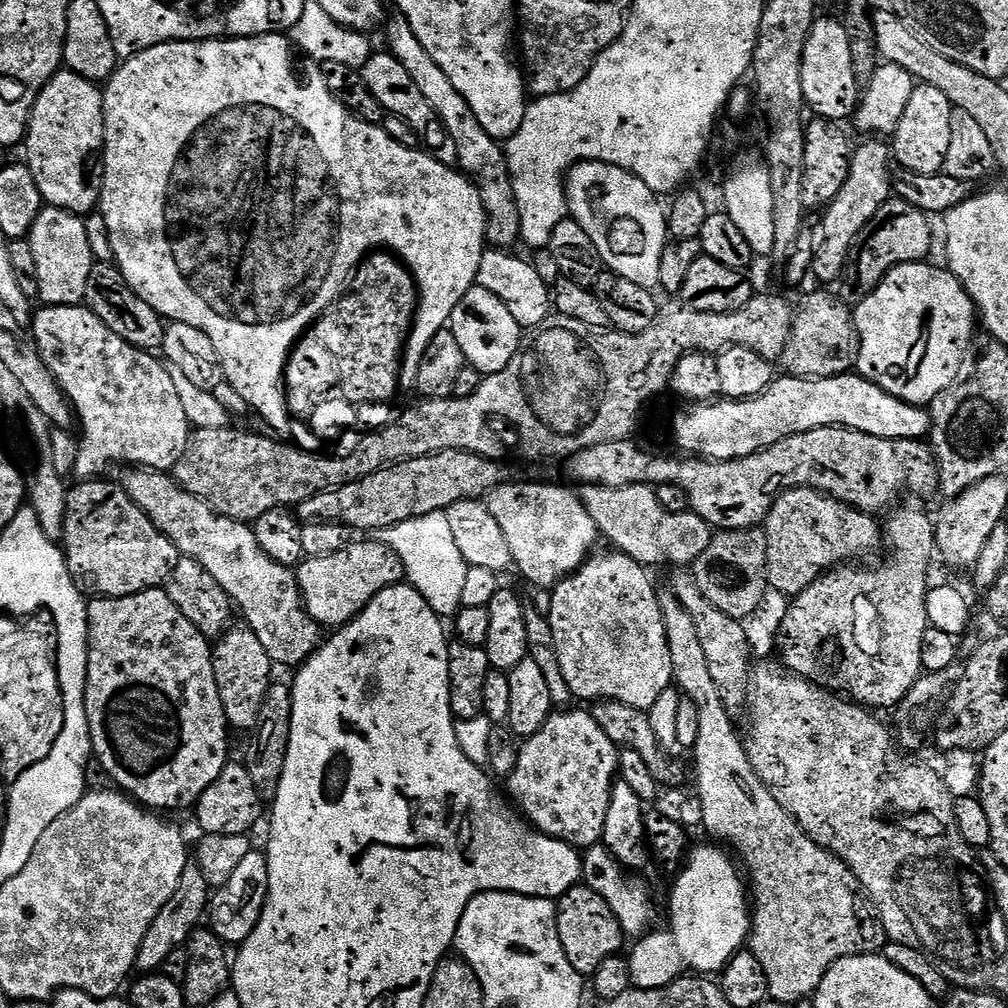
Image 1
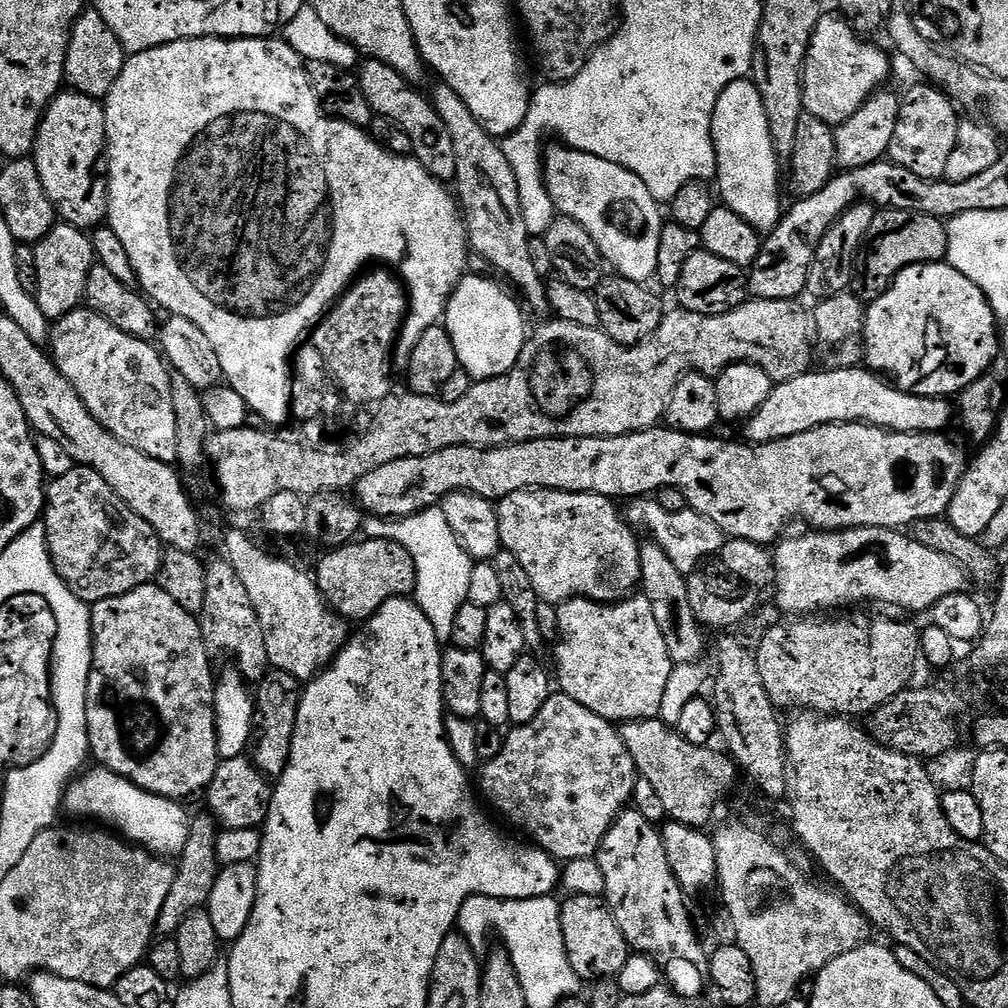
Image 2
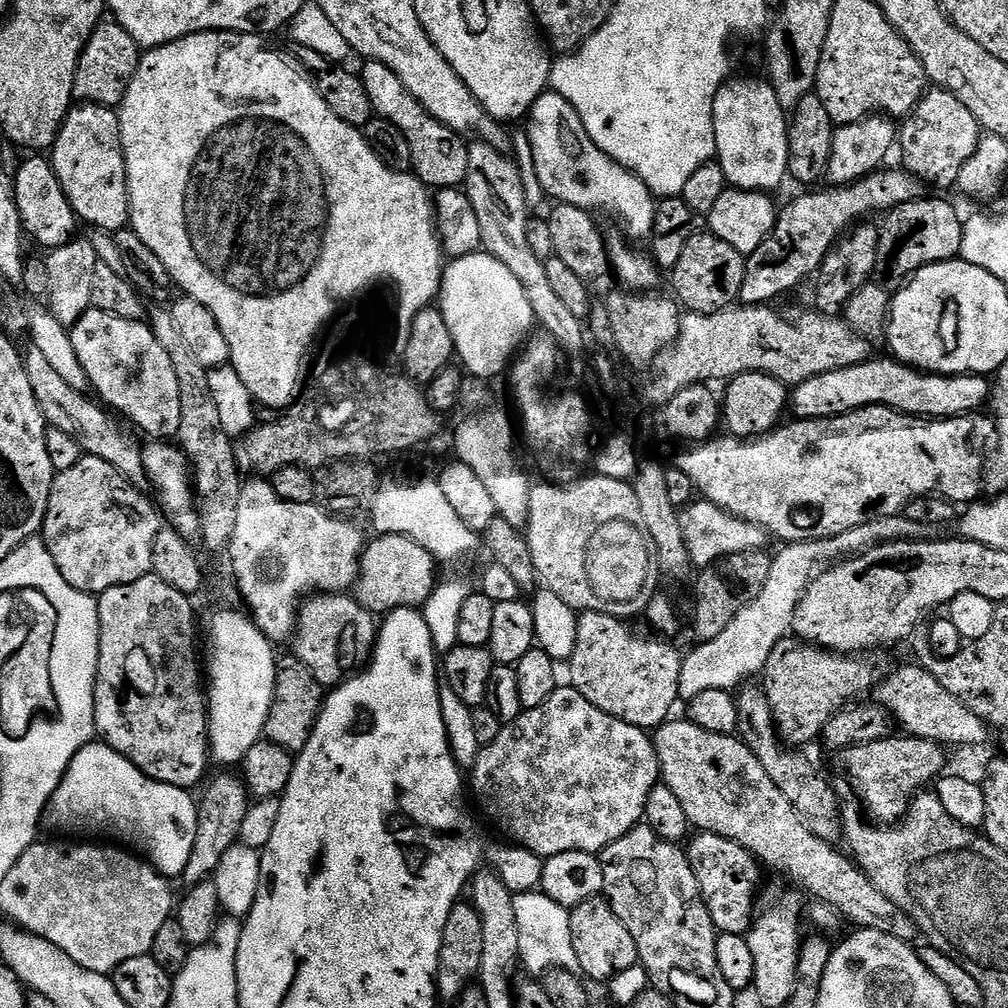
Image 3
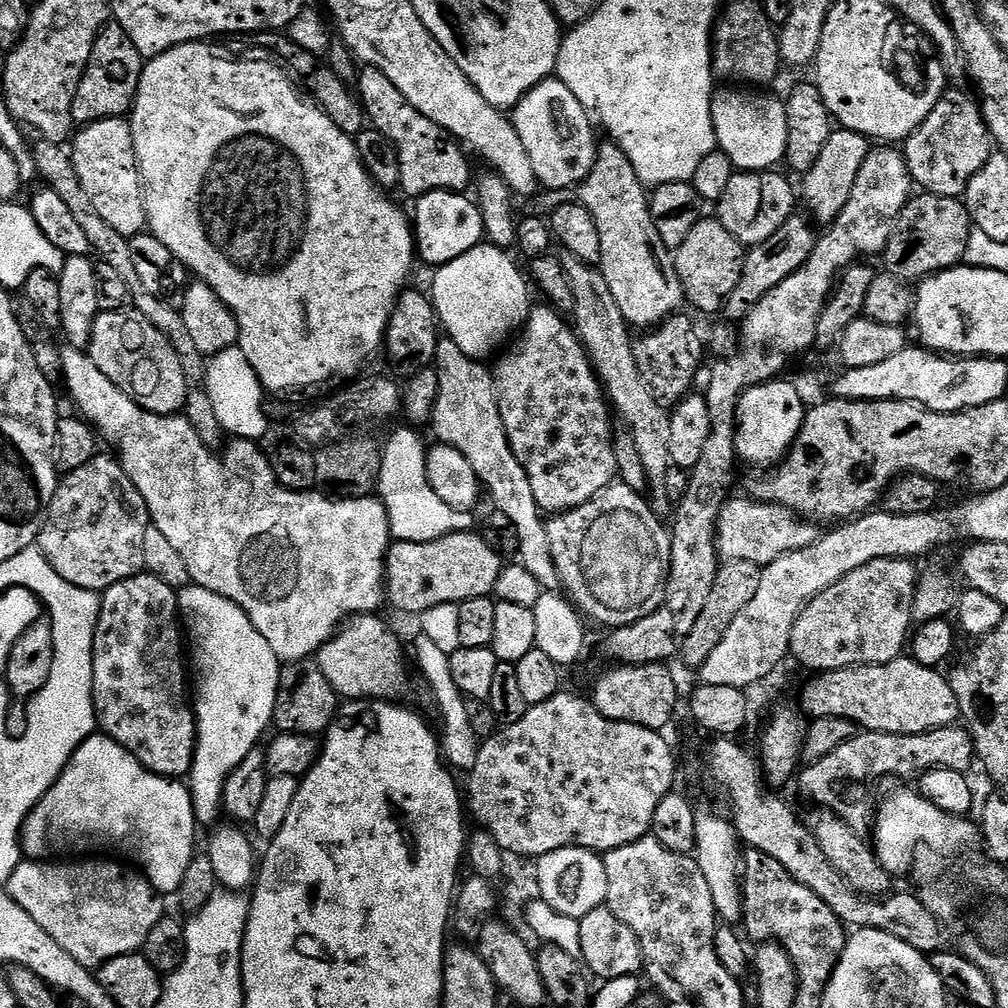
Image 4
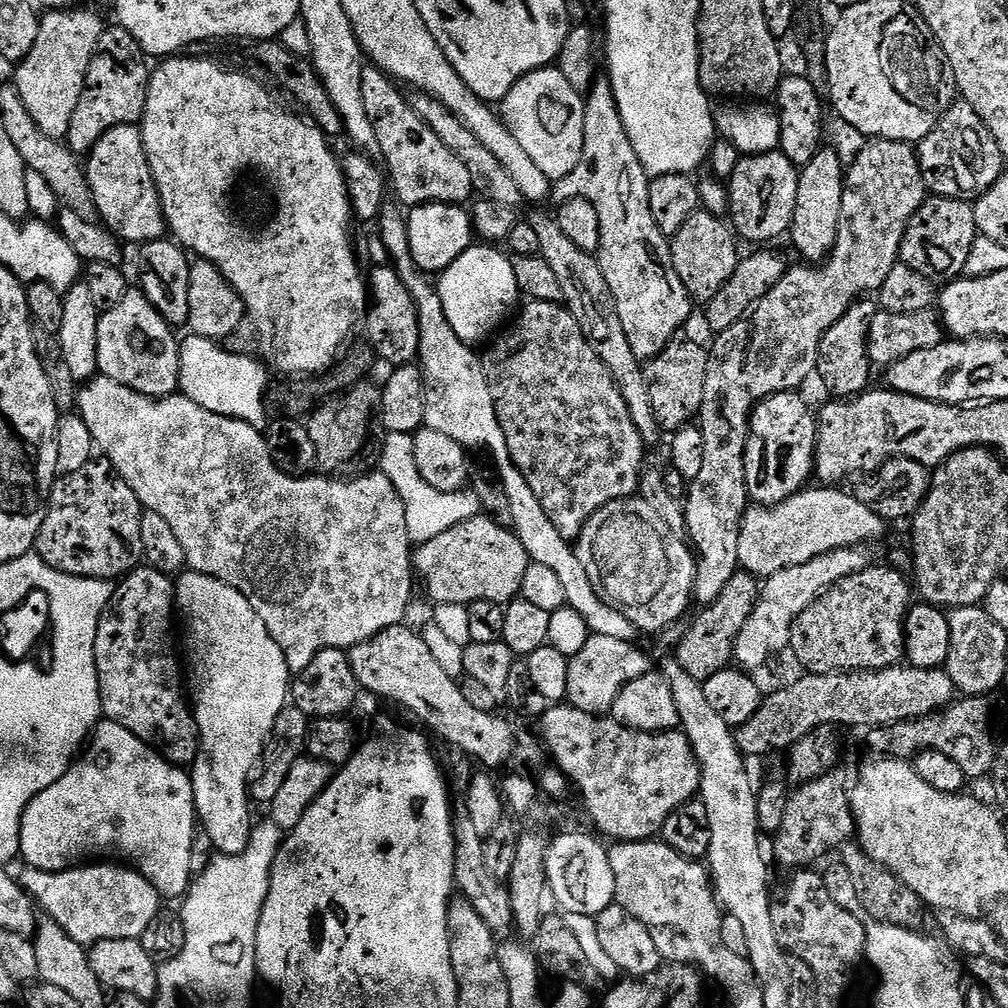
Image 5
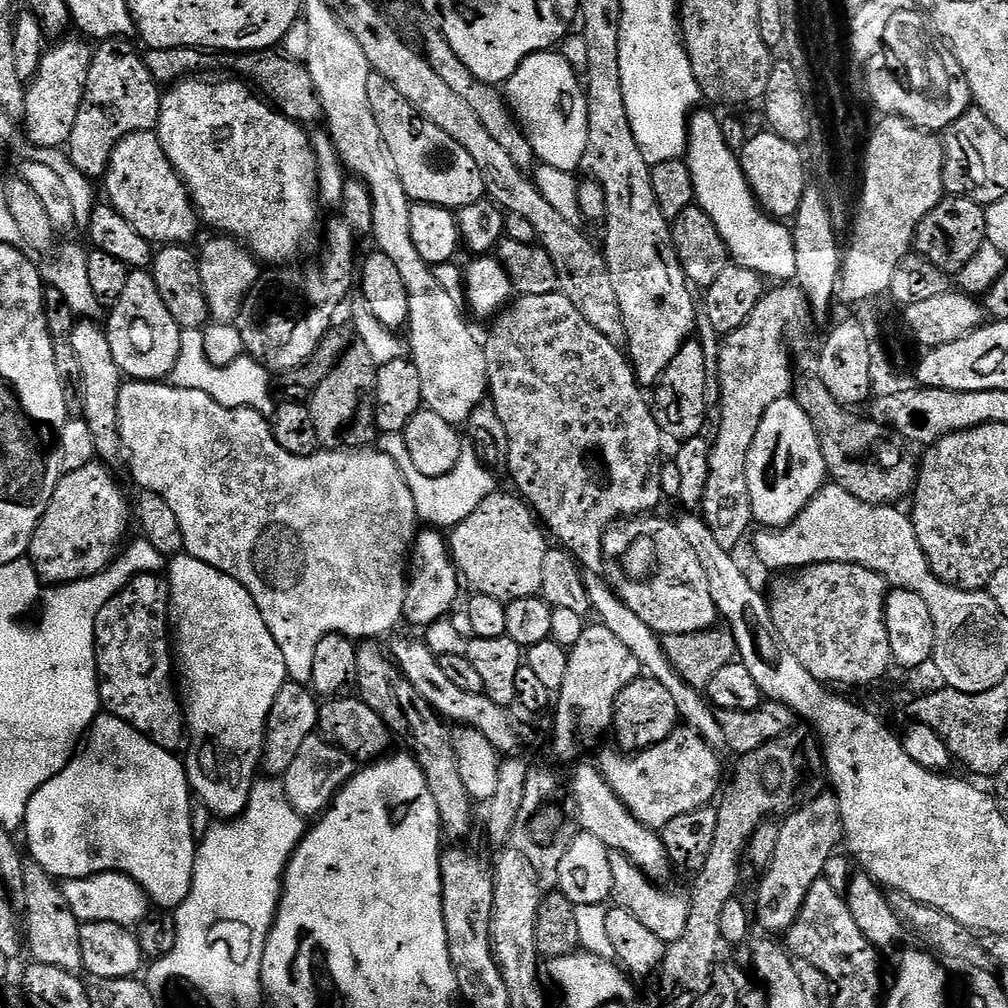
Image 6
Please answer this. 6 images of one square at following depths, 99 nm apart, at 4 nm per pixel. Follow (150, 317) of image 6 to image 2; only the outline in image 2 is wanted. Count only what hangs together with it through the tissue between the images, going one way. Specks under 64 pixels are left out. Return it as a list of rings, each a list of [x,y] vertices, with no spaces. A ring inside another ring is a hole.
[[[81,306],[55,321],[50,332],[51,344],[50,355],[56,362],[56,369],[78,390],[94,418],[98,418],[117,438],[142,450],[144,454],[150,454],[152,458],[158,458],[160,462],[170,465],[177,463],[178,428],[175,425],[172,393],[174,376],[161,349],[155,343],[139,340],[138,337],[123,332],[114,322],[102,318],[91,308]]]

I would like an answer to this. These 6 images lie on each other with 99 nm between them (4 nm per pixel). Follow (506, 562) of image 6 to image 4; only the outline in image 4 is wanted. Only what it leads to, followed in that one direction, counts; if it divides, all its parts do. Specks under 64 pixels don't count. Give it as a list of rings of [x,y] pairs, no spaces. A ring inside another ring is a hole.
[[[479,531],[451,532],[437,540],[411,544],[408,540],[393,543],[388,549],[386,572],[390,577],[390,600],[404,612],[423,614],[428,608],[437,608],[443,604],[462,605],[470,598],[492,596],[496,591],[496,583],[504,573],[505,561],[500,561],[496,548],[488,540],[479,536]]]

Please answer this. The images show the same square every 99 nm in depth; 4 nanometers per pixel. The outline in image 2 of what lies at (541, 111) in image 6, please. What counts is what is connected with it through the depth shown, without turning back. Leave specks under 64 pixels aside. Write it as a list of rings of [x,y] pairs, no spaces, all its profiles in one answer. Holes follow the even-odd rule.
[[[559,146],[560,148],[547,149],[543,157],[544,183],[552,195],[552,203],[561,216],[569,216],[578,221],[589,234],[598,242],[600,252],[609,265],[612,264],[619,275],[630,278],[634,282],[643,284],[651,281],[656,275],[658,266],[658,249],[661,246],[661,230],[664,225],[662,218],[661,201],[654,198],[652,191],[628,168],[621,164],[610,162],[606,158],[598,158],[589,152],[577,148]]]

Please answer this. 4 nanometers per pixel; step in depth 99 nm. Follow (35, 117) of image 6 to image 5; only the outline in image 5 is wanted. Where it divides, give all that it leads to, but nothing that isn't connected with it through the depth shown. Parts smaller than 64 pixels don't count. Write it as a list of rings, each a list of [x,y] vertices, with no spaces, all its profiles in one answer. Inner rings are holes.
[[[83,6],[67,10],[48,10],[41,15],[38,42],[34,42],[34,50],[15,69],[14,83],[22,102],[26,102],[26,110],[30,110],[34,122],[42,126],[42,134],[50,134],[50,138],[58,141],[63,141],[67,137],[70,120],[74,118],[74,110],[78,110],[78,100],[82,98],[90,62],[98,50],[98,42],[105,31],[106,23],[104,24],[103,18]]]

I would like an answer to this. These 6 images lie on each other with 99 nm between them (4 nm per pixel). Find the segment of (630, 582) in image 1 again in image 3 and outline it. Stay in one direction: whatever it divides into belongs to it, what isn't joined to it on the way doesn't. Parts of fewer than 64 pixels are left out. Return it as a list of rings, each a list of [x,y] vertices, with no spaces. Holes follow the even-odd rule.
[[[611,611],[580,612],[577,622],[577,645],[570,659],[572,666],[571,687],[577,688],[598,710],[610,714],[615,720],[638,726],[645,730],[655,730],[673,715],[672,707],[680,700],[681,653],[671,648],[671,643],[651,635],[639,636],[632,632],[627,619],[612,615]]]

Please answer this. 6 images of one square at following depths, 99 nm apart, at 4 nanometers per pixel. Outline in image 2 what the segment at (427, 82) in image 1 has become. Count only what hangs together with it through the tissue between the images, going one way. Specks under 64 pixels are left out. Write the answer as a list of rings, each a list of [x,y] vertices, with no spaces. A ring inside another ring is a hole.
[[[440,86],[436,93],[431,93],[430,99],[454,138],[454,188],[457,188],[455,191],[462,201],[462,212],[466,217],[470,244],[475,255],[477,252],[486,263],[493,264],[509,276],[528,295],[530,303],[545,303],[546,280],[545,277],[540,277],[540,268],[532,257],[534,240],[528,235],[526,218],[523,217],[518,178],[506,158],[501,141],[478,118],[474,118],[474,114],[470,114],[466,102],[462,102],[453,88]]]

